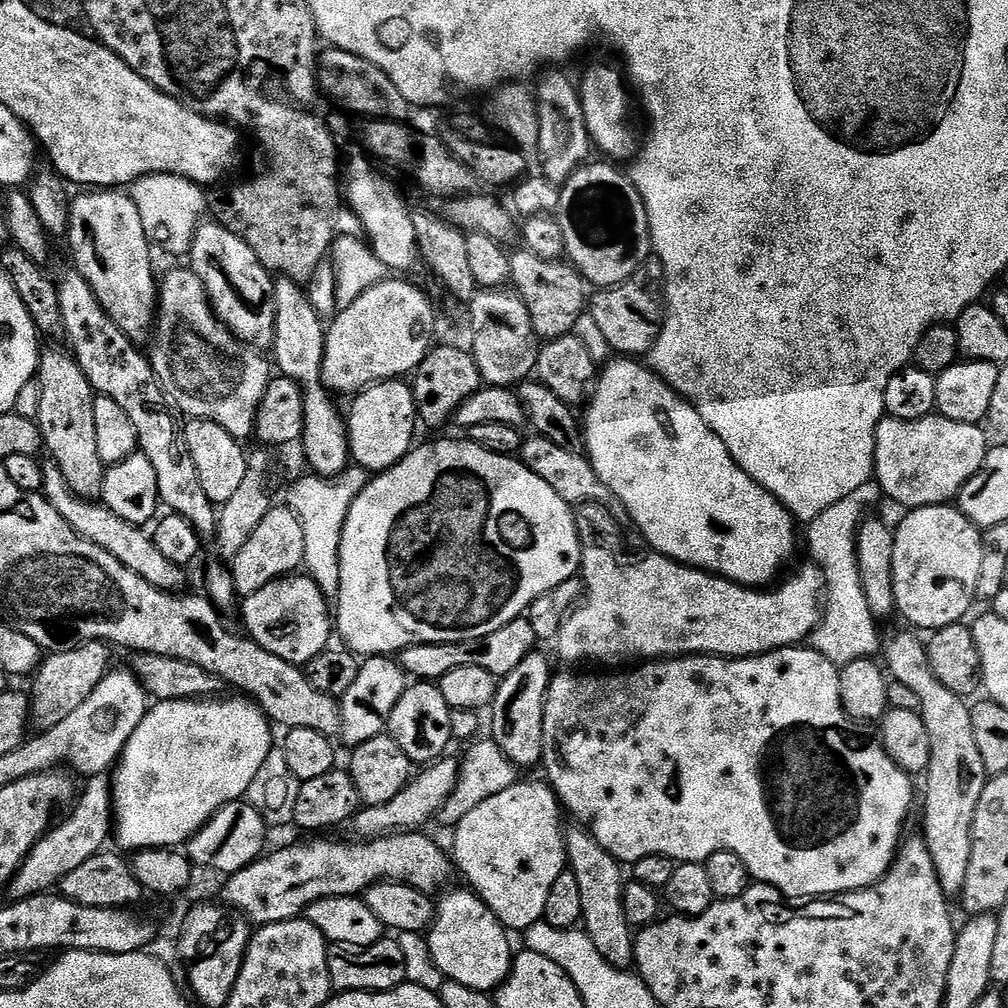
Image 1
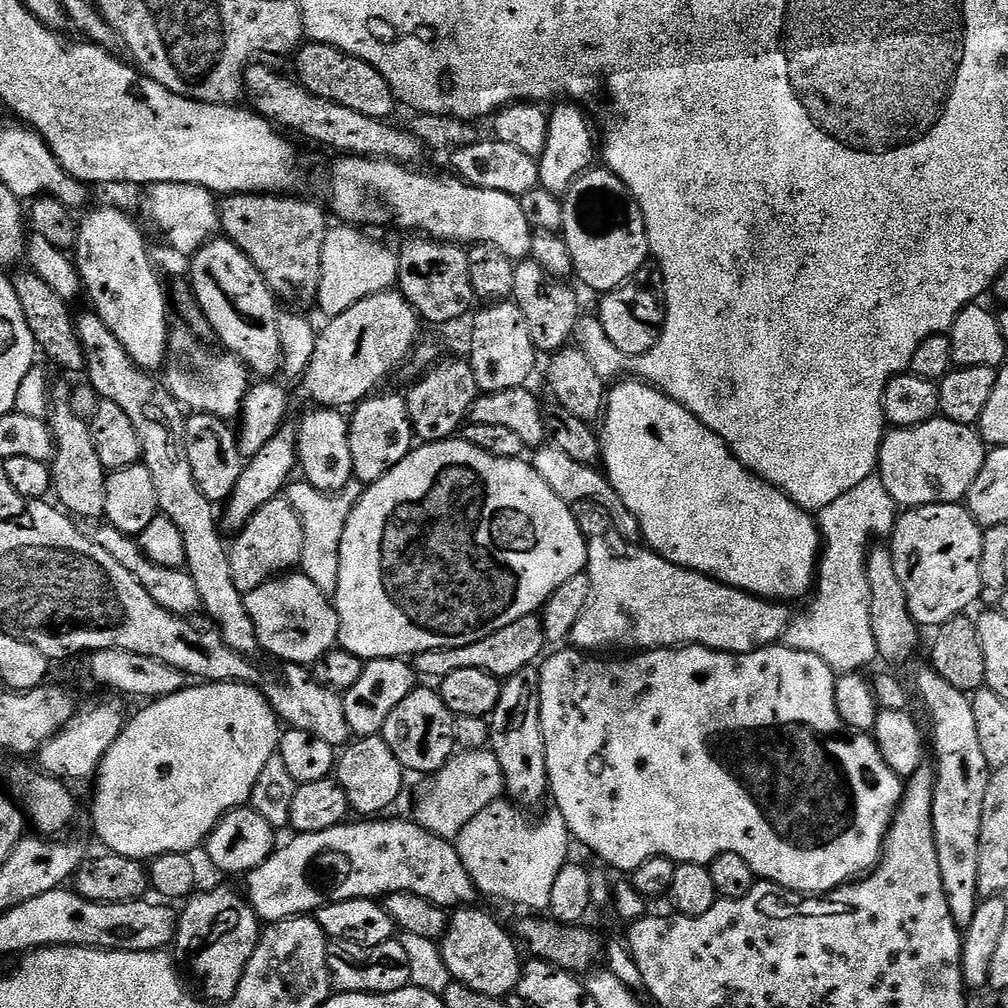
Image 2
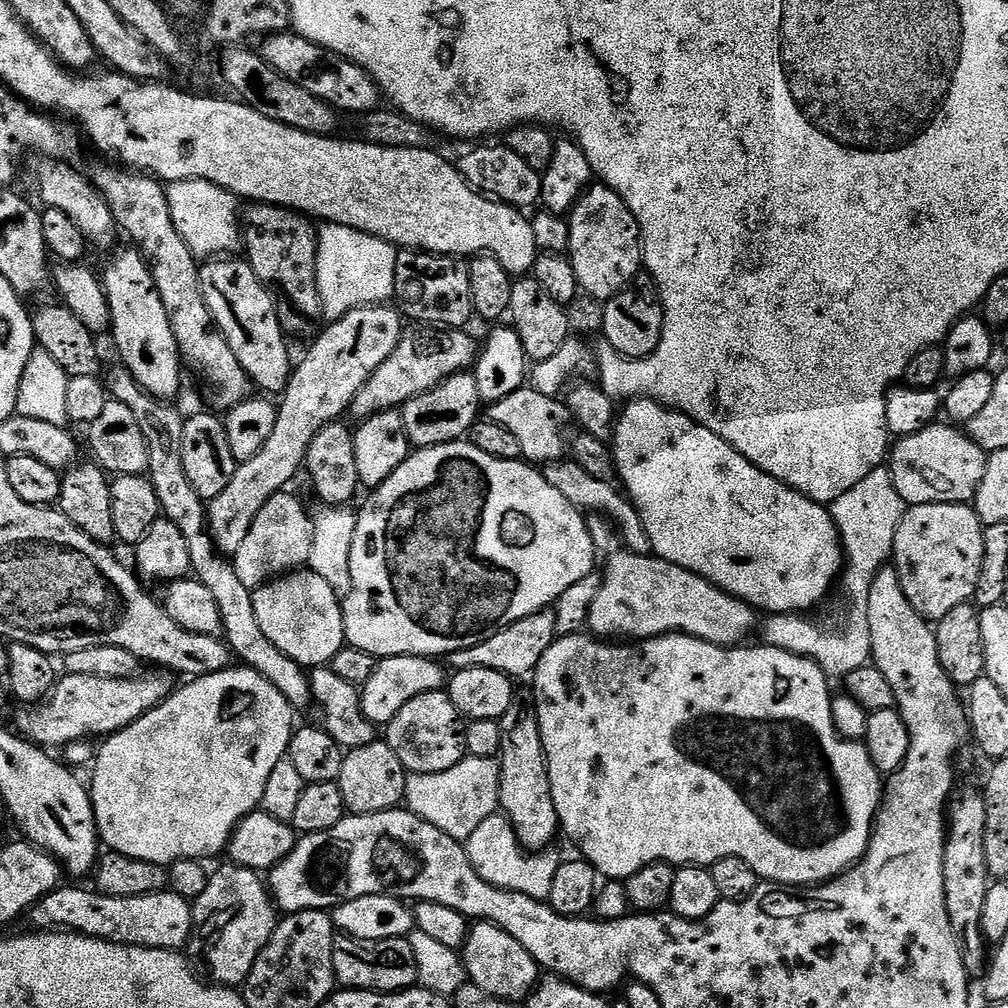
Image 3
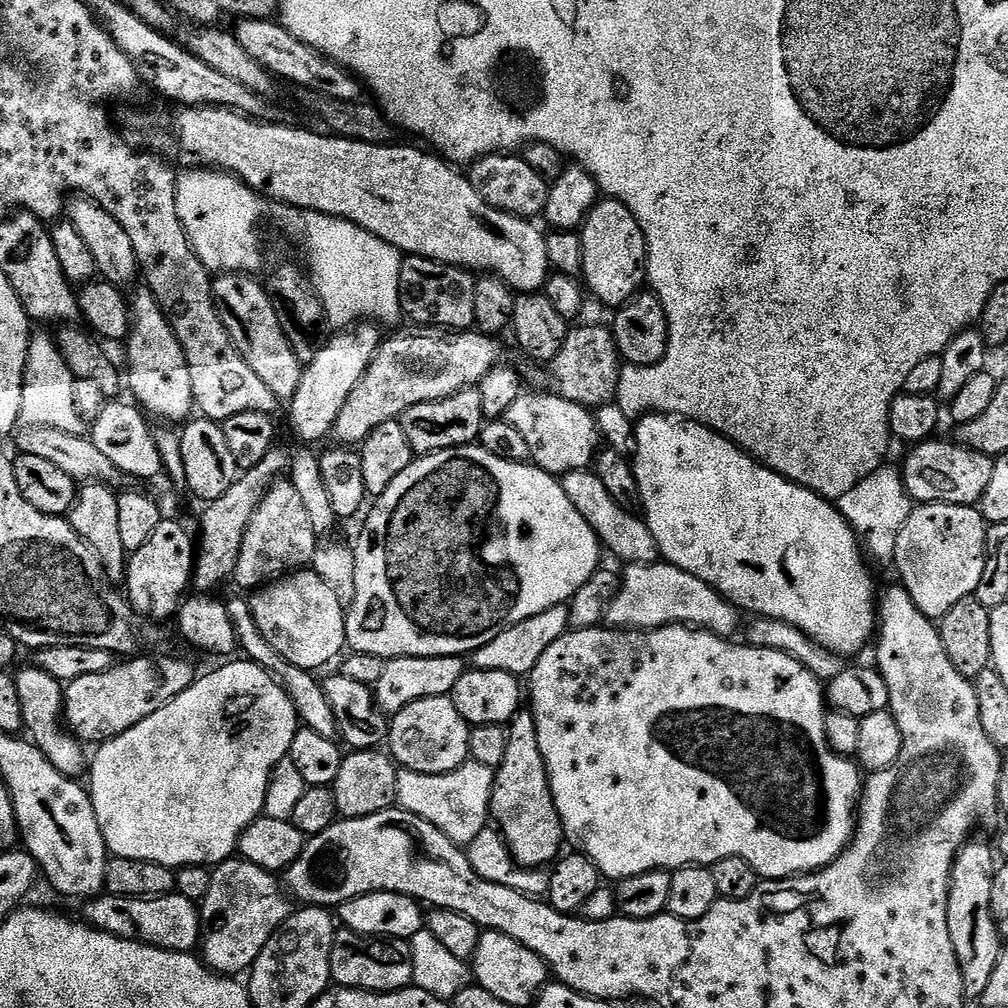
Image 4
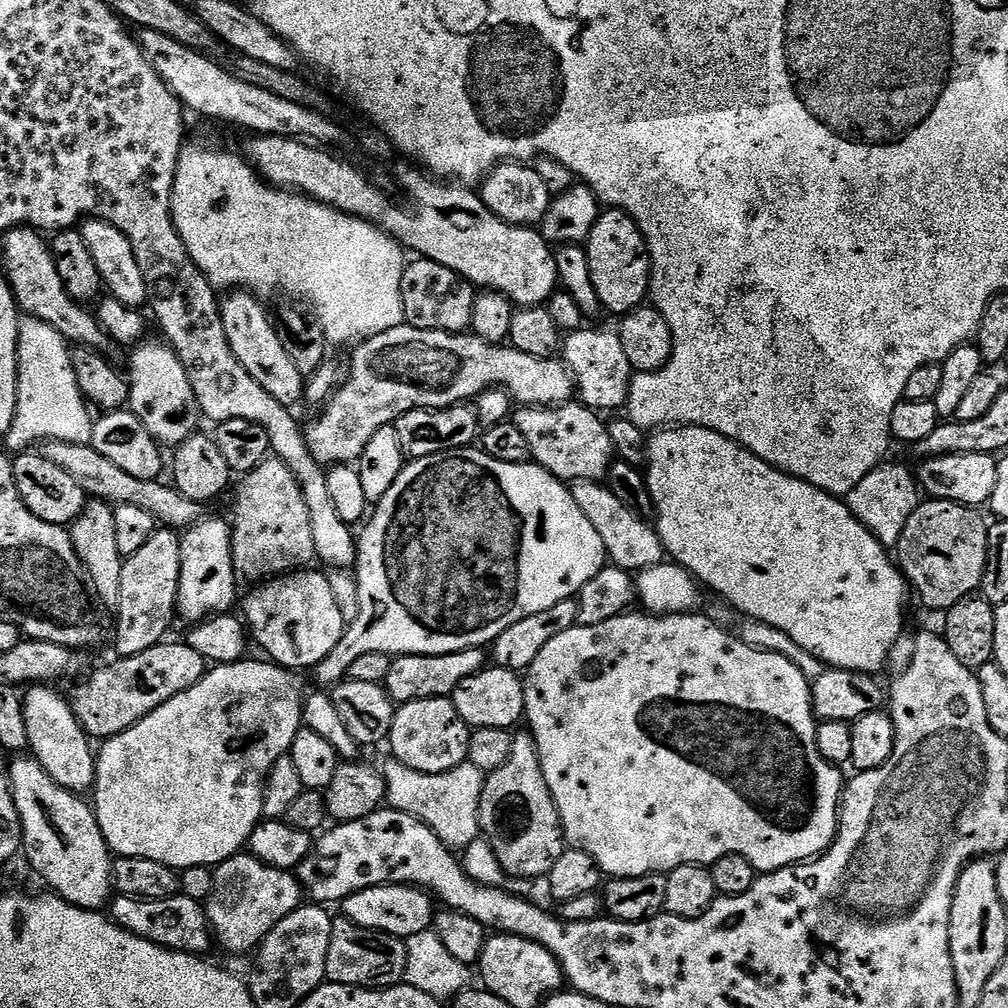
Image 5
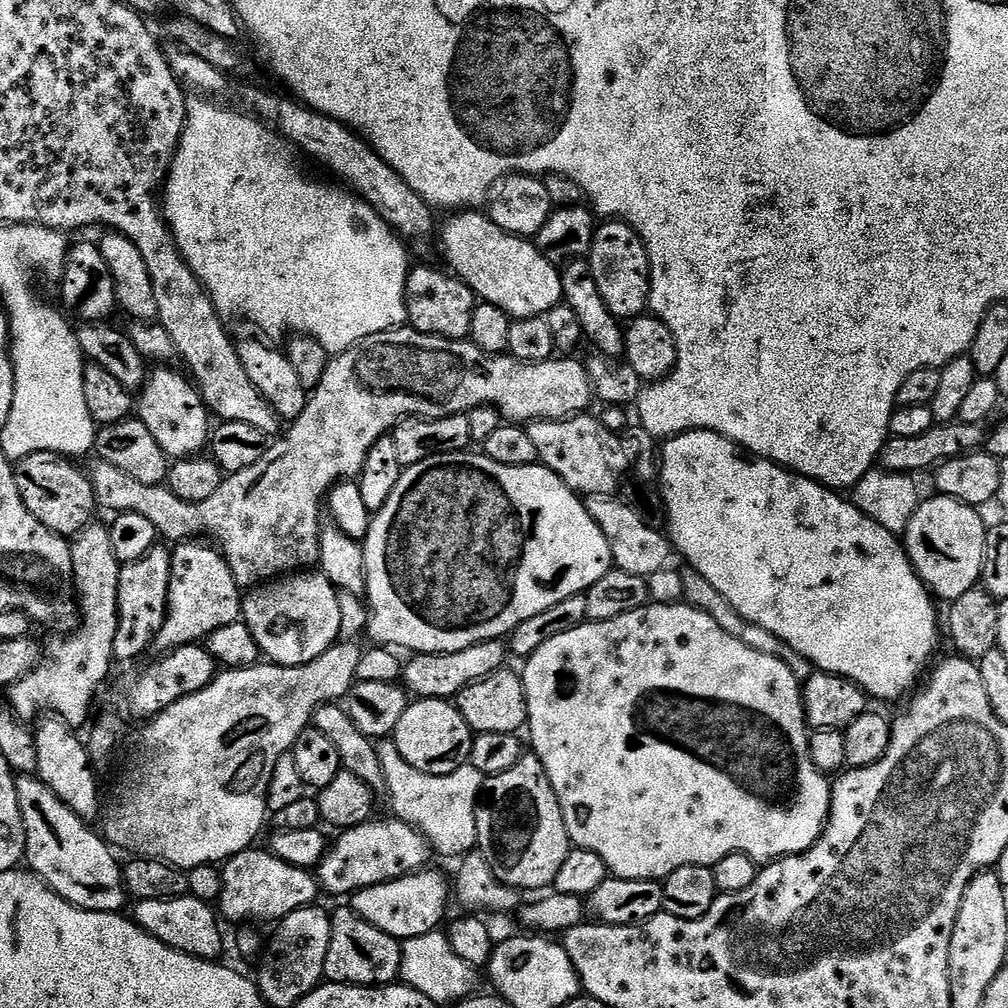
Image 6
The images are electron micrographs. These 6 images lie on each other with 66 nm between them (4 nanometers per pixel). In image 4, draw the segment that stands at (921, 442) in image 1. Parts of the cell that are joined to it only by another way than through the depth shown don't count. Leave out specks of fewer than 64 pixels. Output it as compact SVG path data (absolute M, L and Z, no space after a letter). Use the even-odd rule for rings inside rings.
M933 438L917 444L902 463L902 475L906 490L917 505L922 504L967 504L979 505L990 474L994 474L993 457L975 452L951 439Z

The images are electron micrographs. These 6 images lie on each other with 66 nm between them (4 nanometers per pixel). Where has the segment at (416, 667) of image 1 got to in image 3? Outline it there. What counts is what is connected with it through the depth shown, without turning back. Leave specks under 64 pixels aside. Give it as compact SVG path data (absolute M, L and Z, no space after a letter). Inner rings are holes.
M552 610L535 612L526 618L518 618L518 622L510 622L498 634L486 638L486 642L478 642L478 646L470 646L466 650L452 652L446 657L449 669L459 670L461 668L489 668L505 672L513 678L519 676L527 677L535 673L538 662L542 662L542 654L550 650L550 646L557 640L556 613Z

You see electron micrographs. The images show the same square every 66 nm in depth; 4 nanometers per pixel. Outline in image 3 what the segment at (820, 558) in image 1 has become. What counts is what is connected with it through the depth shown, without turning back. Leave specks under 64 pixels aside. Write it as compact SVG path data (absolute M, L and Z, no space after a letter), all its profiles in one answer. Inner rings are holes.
M881 466L870 470L858 486L853 486L842 494L830 506L832 520L836 523L836 529L840 535L840 544L844 548L844 567L842 569L842 584L844 580L844 600L848 605L840 616L837 624L823 624L820 620L811 620L813 617L808 614L776 614L764 624L763 643L769 648L786 650L795 656L806 658L814 662L822 669L825 676L829 678L843 678L854 674L854 670L869 667L872 659L872 647L870 646L870 586L874 586L874 578L881 568L885 567L892 560L894 550L894 534L898 534L898 526L902 522L906 505L902 494L898 494L898 486L894 486L891 467Z

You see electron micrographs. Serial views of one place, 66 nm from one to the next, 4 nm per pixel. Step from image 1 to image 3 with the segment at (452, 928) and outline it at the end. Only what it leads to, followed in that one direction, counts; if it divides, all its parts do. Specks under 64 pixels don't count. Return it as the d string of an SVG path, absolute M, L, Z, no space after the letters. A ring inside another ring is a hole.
M483 922L473 923L469 927L468 940L462 949L462 961L465 977L478 986L478 990L499 1000L523 1001L542 974L540 965L526 950L526 946L518 942L518 938L506 934L506 930L498 926Z

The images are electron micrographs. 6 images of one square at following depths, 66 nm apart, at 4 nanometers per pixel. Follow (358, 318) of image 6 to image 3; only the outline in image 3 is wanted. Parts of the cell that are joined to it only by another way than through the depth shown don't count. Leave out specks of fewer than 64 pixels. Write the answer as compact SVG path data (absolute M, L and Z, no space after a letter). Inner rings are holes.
M177 180L169 183L166 188L168 194L168 206L174 220L174 226L178 234L186 242L186 246L200 258L216 258L221 254L232 254L235 248L239 249L242 244L242 229L238 219L238 198L225 188L214 186L205 180ZM325 223L316 242L316 281L320 307L329 321L341 320L348 312L365 306L380 306L393 299L394 260L384 256L383 240L365 232L354 232L341 224Z

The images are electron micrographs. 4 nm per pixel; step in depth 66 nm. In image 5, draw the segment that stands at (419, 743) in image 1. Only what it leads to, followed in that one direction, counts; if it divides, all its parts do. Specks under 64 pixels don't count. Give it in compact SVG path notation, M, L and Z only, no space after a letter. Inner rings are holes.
M439 696L399 705L387 743L392 744L391 755L410 766L410 770L437 776L443 772L453 772L458 765L467 761L472 733L473 729L458 714L451 699Z

